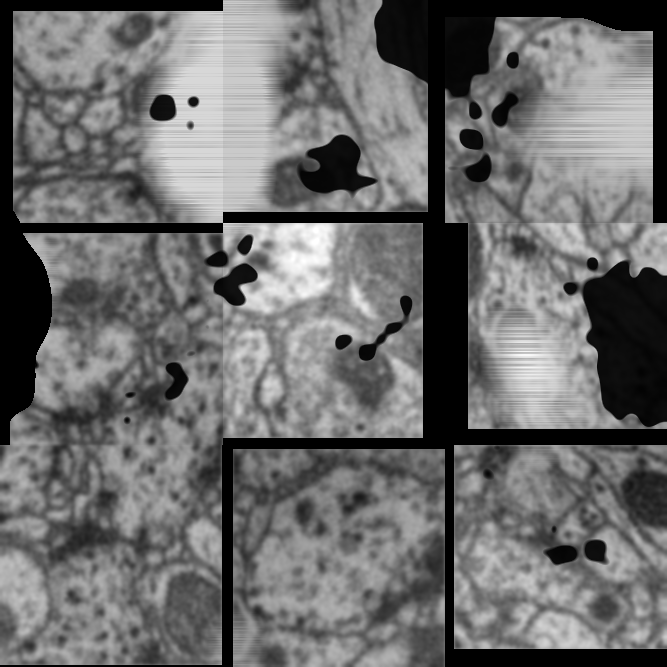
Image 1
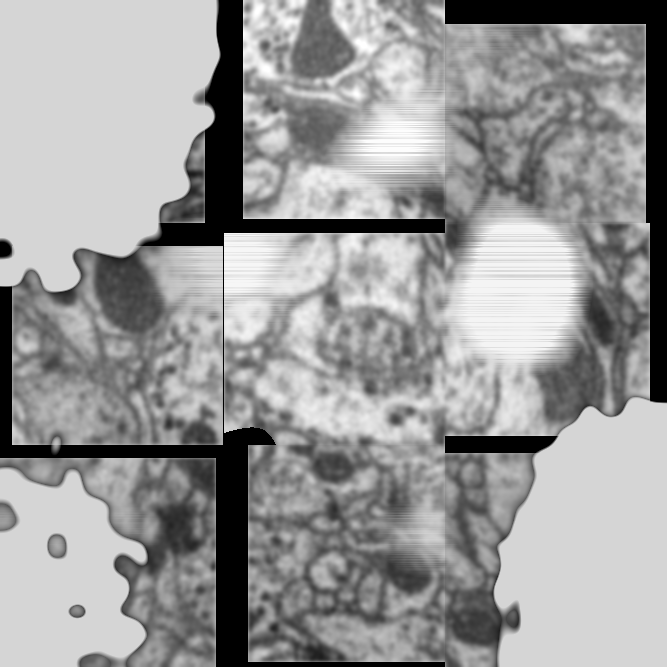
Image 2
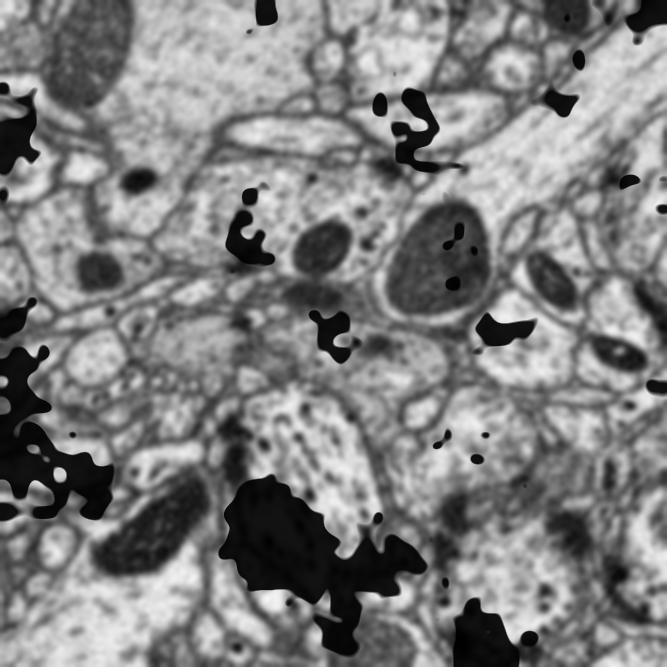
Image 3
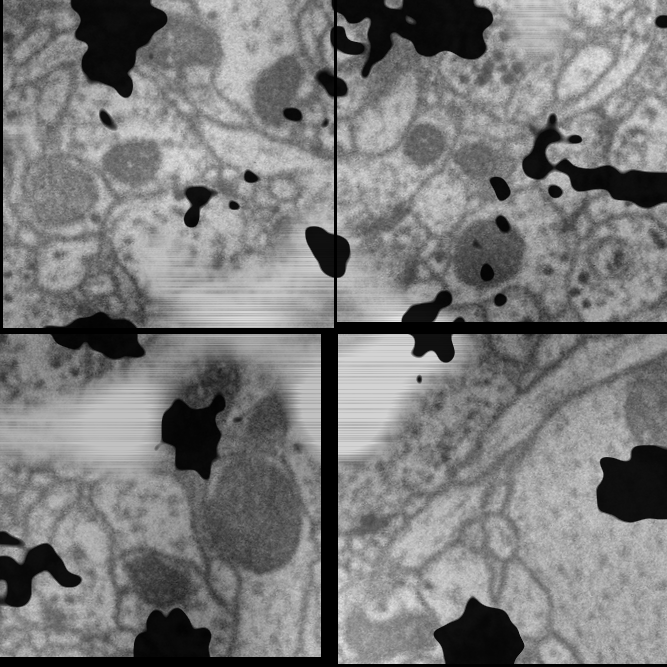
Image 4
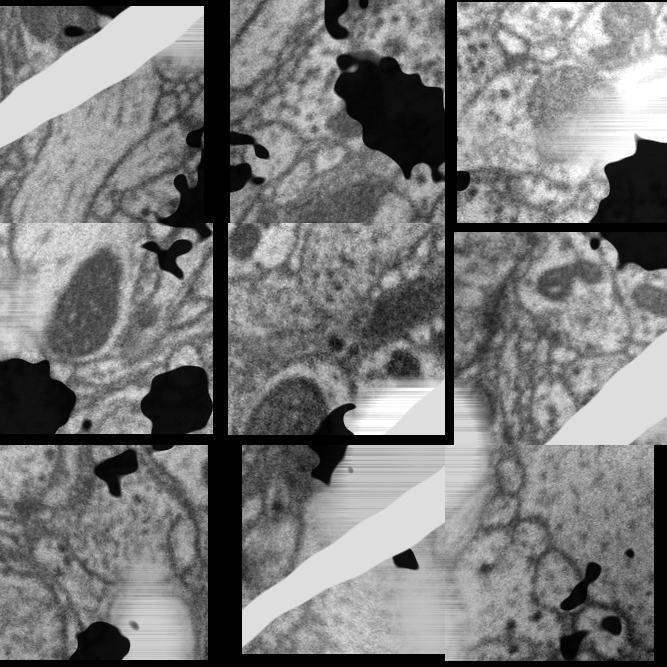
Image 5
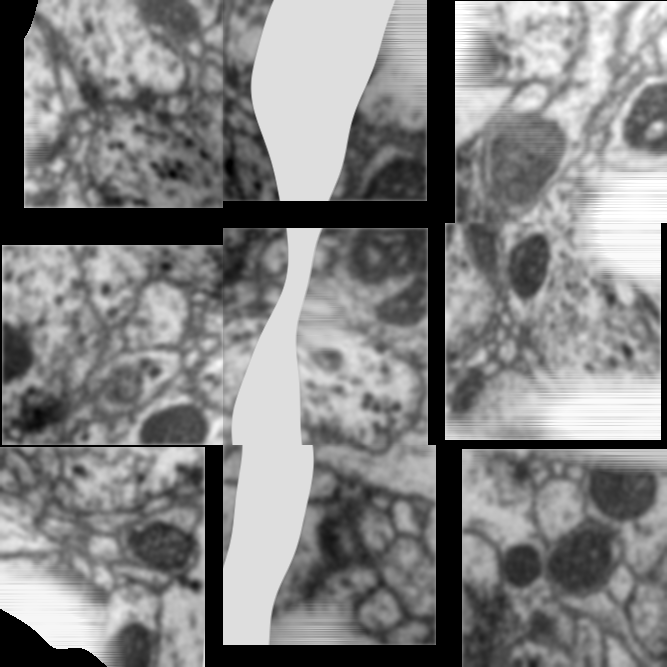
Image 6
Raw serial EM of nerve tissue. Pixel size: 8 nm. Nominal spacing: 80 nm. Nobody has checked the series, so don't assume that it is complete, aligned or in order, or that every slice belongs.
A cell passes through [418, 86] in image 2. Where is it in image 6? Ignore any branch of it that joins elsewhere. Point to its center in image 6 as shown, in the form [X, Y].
[558, 507]

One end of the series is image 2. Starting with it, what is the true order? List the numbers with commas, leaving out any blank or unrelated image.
2, 5, 3, 1, 4, 6

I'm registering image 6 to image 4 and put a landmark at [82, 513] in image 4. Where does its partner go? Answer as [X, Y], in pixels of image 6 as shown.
[240, 67]

